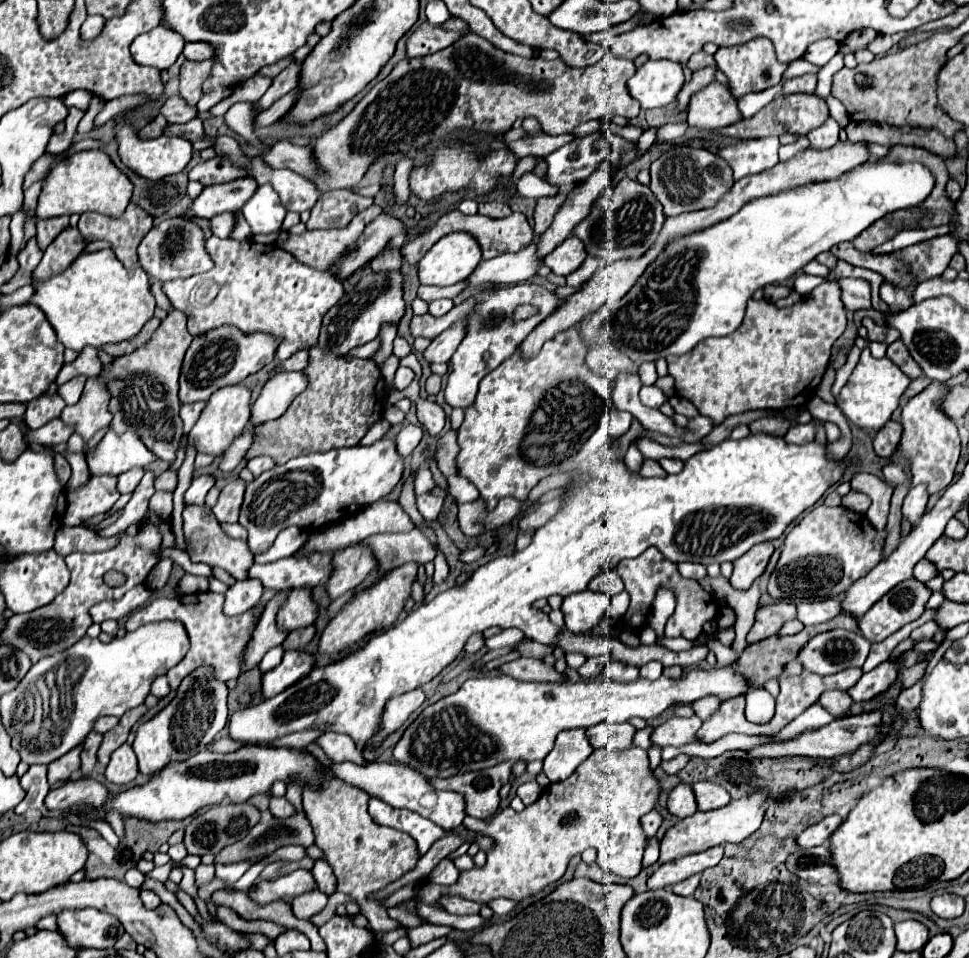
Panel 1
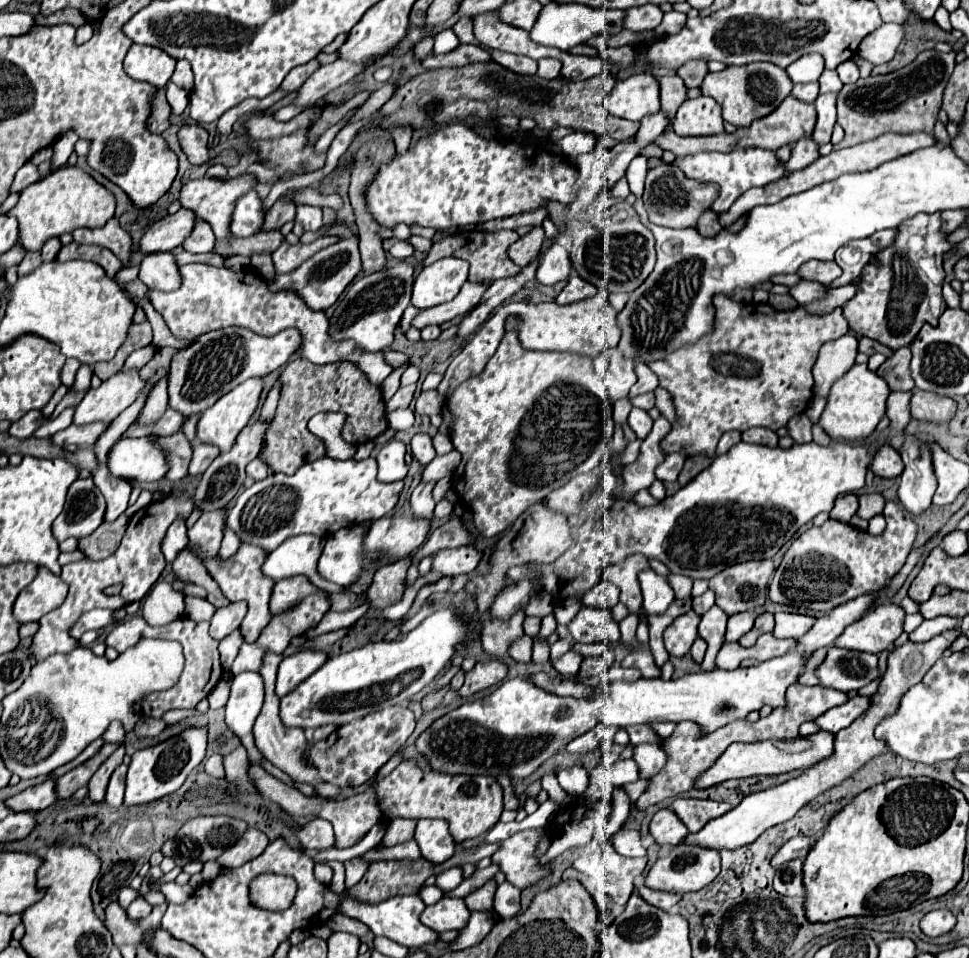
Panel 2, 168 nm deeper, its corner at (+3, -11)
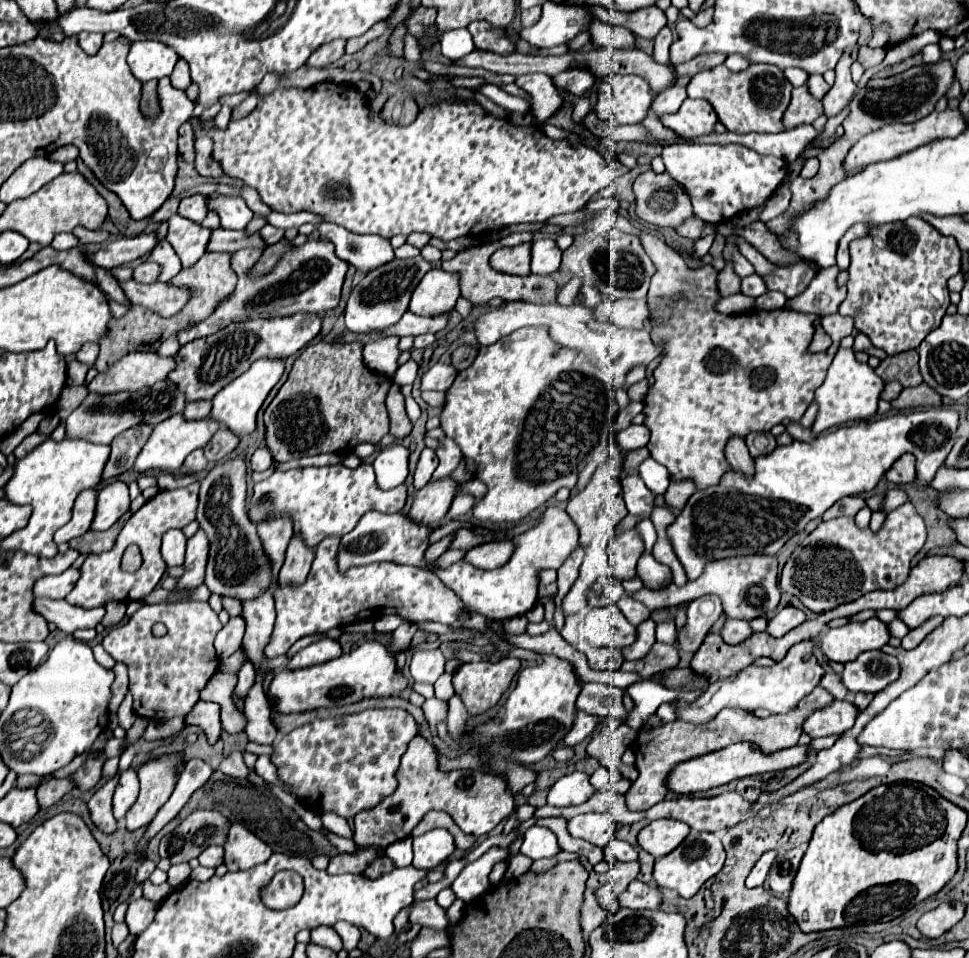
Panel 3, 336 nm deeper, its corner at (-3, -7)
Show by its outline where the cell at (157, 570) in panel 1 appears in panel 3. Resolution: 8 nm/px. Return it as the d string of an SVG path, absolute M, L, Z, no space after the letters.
M170 529L162 537L162 557L168 567L184 563L184 549L186 549L186 535L182 529Z

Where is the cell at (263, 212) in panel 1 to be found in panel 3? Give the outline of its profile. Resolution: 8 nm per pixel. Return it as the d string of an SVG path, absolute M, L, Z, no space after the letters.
M218 195L216 199L208 201L208 207L218 211L220 227L224 227L224 229L246 229L246 225L254 217L252 209L240 197Z

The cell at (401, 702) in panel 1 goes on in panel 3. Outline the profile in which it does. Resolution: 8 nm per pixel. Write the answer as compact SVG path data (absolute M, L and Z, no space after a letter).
M366 709L354 715L316 719L278 741L272 763L278 767L280 779L292 785L308 809L336 811L348 819L364 807L374 807L396 789L396 767L416 733L414 717L404 709Z

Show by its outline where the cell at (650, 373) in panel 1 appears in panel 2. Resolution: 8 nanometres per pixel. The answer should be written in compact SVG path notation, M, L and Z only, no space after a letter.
M638 363L638 365L636 365L636 375L638 375L638 381L636 381L636 385L630 389L630 397L636 397L636 395L640 395L640 393L650 393L650 391L654 391L654 389L658 387L658 377L650 371L648 365Z

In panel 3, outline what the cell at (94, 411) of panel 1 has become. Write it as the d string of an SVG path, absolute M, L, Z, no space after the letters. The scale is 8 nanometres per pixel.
M132 353L114 363L106 373L98 373L86 389L88 393L112 395L118 391L138 391L142 387L152 387L156 381L166 379L172 371L174 359L158 357L156 353Z

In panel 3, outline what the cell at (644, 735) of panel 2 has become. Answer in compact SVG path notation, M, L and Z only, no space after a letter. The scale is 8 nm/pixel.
M582 683L580 703L576 703L576 707L590 715L614 717L620 723L626 723L628 711L624 709L622 697L624 697L624 689L620 687L612 687L604 683Z

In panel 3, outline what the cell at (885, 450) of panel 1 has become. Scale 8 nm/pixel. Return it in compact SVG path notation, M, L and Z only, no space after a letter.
M904 453L898 461L894 461L894 465L886 471L886 479L892 483L912 483L916 477L916 469L914 469L914 455Z

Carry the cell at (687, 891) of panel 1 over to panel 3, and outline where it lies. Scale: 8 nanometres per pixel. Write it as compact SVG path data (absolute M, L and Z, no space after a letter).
M632 881L628 889L620 895L620 905L628 909L660 909L664 899L662 889L656 883L642 883Z

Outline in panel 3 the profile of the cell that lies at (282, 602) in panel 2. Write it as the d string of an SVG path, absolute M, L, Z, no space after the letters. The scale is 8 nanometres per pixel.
M292 537L286 551L284 565L280 569L282 587L294 587L294 583L296 585L304 583L304 579L308 577L312 559L314 559L314 551L308 549L304 543L300 543L300 539Z

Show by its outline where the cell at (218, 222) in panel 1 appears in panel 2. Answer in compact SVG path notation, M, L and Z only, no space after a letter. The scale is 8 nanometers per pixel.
M196 221L194 231L188 235L186 241L182 241L182 249L188 253L210 253L214 247L214 233L208 223Z

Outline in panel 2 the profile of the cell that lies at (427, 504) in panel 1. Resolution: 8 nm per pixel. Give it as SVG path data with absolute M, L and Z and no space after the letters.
M420 483L412 491L410 503L416 517L432 517L434 505L436 505L436 501L432 499L432 489L434 489L434 483Z

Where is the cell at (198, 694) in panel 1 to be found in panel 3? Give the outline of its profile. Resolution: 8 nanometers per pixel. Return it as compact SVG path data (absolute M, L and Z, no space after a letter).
M170 753L150 759L138 767L140 793L136 803L128 809L124 821L130 831L148 825L156 817L158 809L168 801L168 795L172 795L184 763L182 753Z

